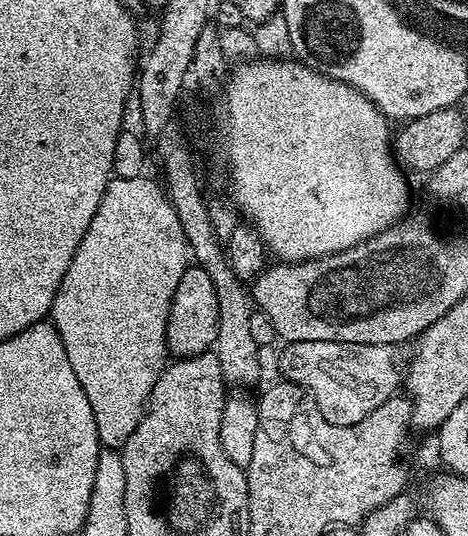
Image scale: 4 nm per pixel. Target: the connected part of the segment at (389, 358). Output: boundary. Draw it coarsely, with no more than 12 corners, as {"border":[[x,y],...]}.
{"border":[[289,341],[280,374],[335,425],[397,396],[395,345]]}

